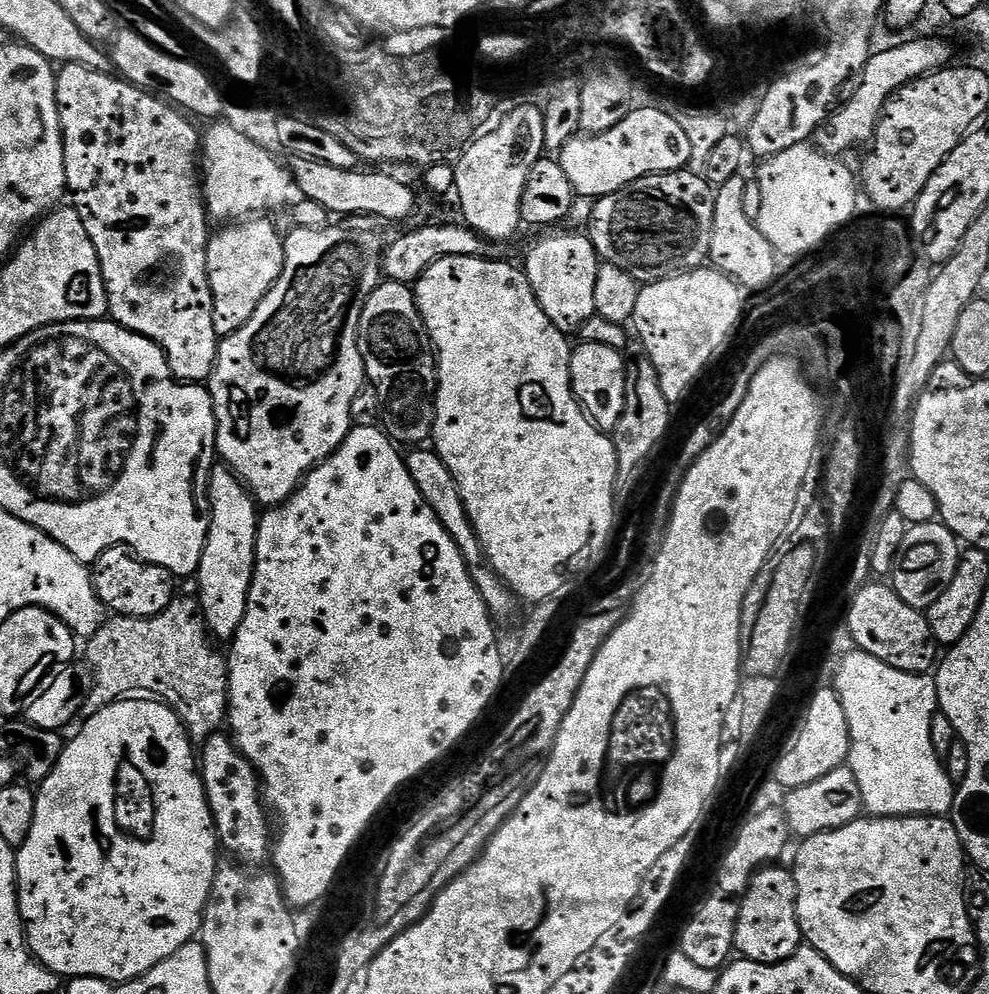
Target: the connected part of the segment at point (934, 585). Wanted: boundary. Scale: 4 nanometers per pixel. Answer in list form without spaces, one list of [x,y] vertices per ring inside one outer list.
[[[943,522],[911,525],[906,538],[902,538],[902,546],[892,567],[892,591],[898,594],[898,598],[902,598],[902,602],[906,602],[906,606],[926,610],[938,602],[950,582],[954,582],[954,574],[961,559],[961,541],[956,539],[955,534]]]

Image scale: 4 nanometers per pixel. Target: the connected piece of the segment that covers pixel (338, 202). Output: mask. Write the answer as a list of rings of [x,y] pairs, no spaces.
[[[293,155],[290,171],[299,195],[324,206],[329,214],[340,216],[377,216],[380,220],[404,220],[416,208],[416,196],[408,184],[403,184],[388,172],[362,172],[339,169],[324,161]]]

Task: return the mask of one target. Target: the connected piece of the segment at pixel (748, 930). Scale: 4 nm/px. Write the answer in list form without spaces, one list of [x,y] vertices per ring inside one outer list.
[[[765,866],[752,877],[748,892],[740,901],[735,951],[745,960],[780,964],[802,946],[796,913],[796,878],[781,866]]]

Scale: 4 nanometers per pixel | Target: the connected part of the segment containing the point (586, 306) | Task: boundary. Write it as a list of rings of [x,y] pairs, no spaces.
[[[560,232],[557,236],[544,234],[540,241],[528,252],[528,261],[522,264],[522,271],[527,276],[534,294],[538,298],[538,306],[546,310],[546,318],[558,326],[558,330],[565,334],[579,333],[580,327],[592,316],[596,315],[594,306],[594,286],[598,282],[598,270],[602,263],[597,256],[592,241],[587,235],[576,232]]]

